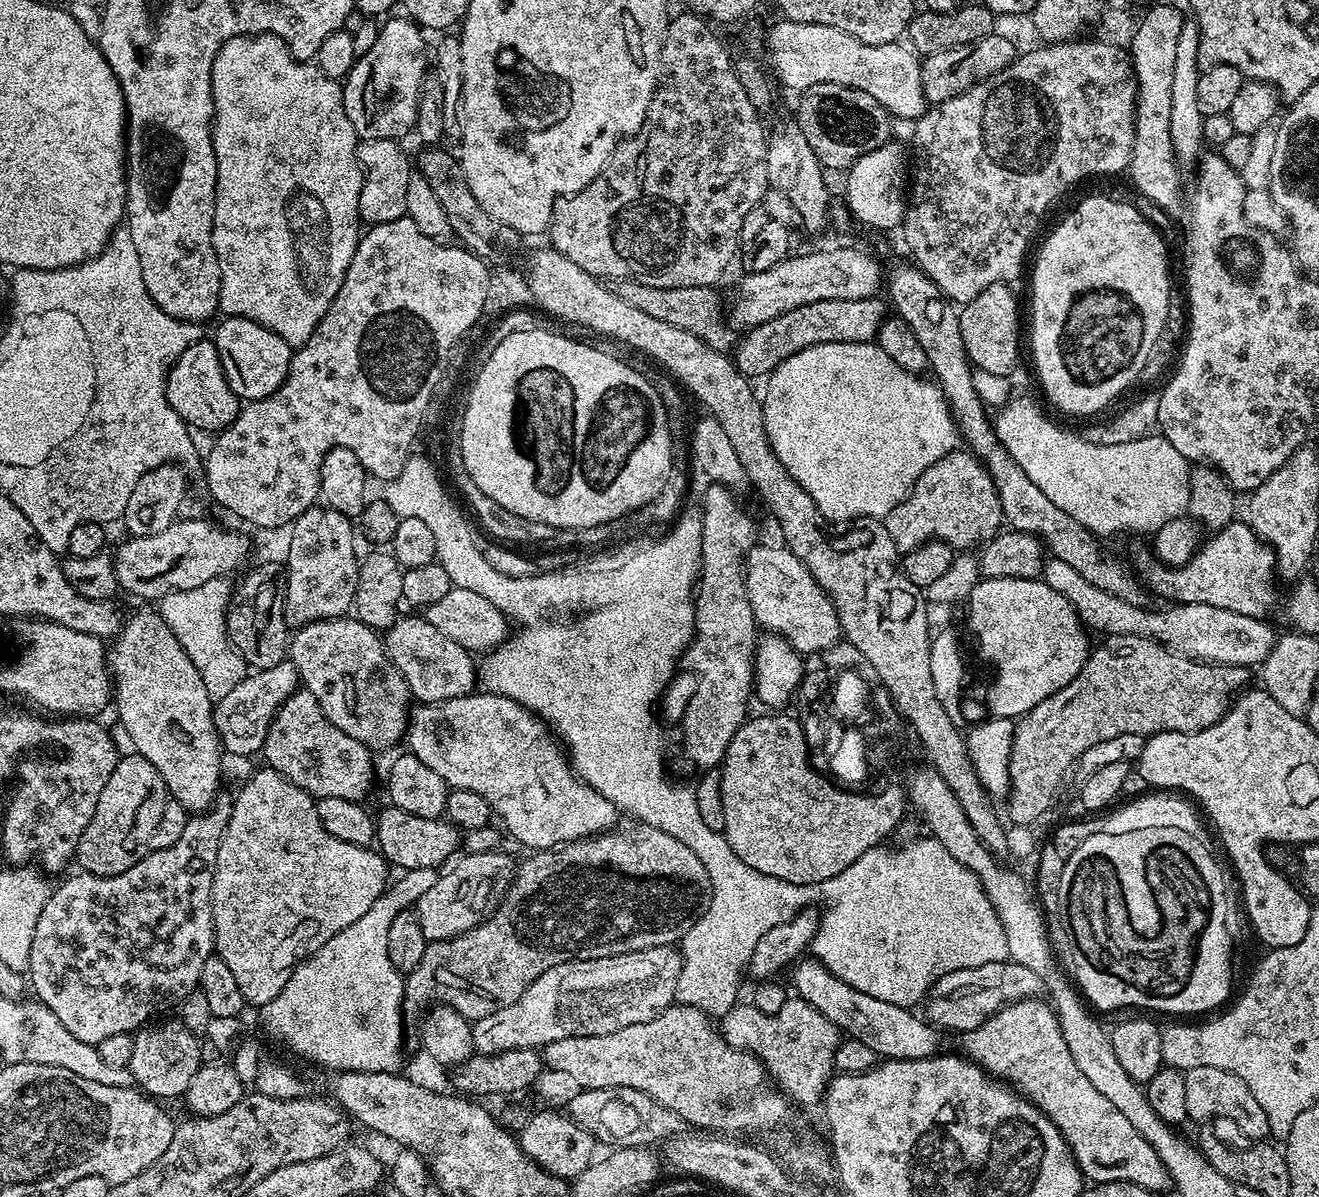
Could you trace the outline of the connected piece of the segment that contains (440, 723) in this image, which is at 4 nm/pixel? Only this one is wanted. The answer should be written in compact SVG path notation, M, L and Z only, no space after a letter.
M476 690L466 696L450 698L441 704L420 704L413 707L408 717L407 744L407 751L422 762L426 762L426 766L430 766L430 770L434 770L446 781L449 789L461 788L462 790L474 790L474 794L482 794L482 798L486 798L486 802L490 802L492 811L498 817L498 820L501 820L508 827L509 834L518 843L525 844L528 850L557 849L561 844L568 844L572 840L583 840L589 836L607 834L617 827L616 816L618 816L618 809L605 796L598 794L598 790L594 790L576 775L561 741L553 735L548 725L531 708L524 708L518 702L514 702L505 696L500 696L497 692Z

